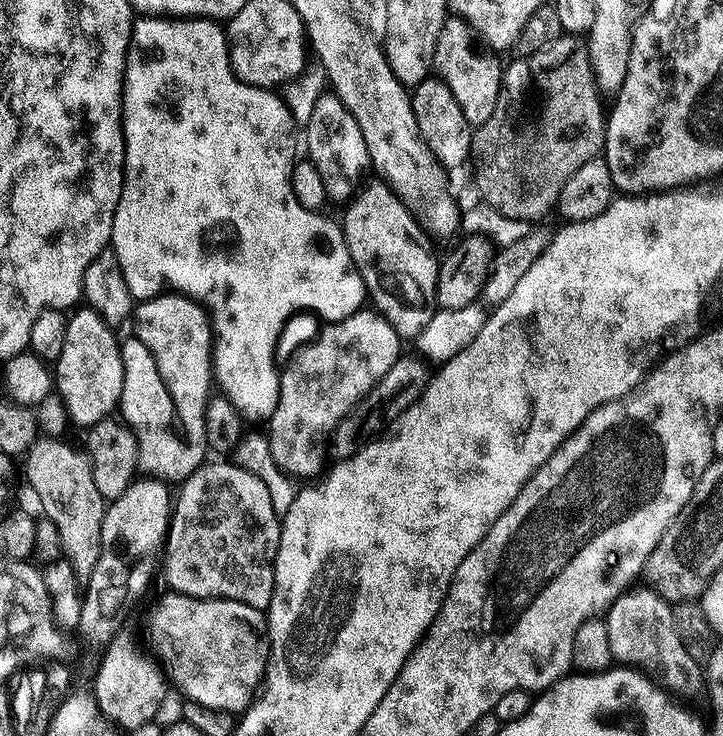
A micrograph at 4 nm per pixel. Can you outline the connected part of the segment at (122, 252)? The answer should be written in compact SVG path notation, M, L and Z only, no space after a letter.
M140 18L132 26L132 44L140 47L148 56L132 54L124 63L124 189L114 210L110 250L118 258L118 266L126 278L126 286L133 301L143 302L169 292L189 296L206 309L212 321L212 334L216 339L215 383L224 387L221 388L222 395L232 401L245 421L267 422L271 420L280 397L280 372L272 372L272 347L279 342L284 323L303 308L308 312L317 312L324 322L341 320L361 311L366 304L364 283L359 272L353 269L350 250L344 247L343 227L337 221L335 224L334 221L327 220L320 212L305 212L304 207L296 203L294 190L290 186L290 175L297 159L295 132L298 131L298 125L275 91L244 84L233 74L225 29L217 21L203 18Z

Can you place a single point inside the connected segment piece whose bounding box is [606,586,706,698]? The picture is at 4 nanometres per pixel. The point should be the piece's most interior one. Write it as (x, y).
(640, 623)

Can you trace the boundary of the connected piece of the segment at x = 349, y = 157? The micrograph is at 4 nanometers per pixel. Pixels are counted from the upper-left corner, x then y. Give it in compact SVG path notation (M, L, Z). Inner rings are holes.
M324 92L314 104L312 116L305 125L304 132L306 132L307 159L321 175L329 201L334 204L349 201L356 190L355 180L365 169L368 170L371 167L365 138L362 136L357 120L346 110L343 102L335 96L335 93Z

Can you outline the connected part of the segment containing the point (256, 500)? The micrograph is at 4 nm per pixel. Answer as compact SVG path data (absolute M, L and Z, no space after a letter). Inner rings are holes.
M233 462L210 464L192 473L192 484L196 484L200 496L204 496L204 492L212 496L212 516L208 516L208 524L196 528L196 540L188 544L188 568L162 568L162 576L172 587L169 589L181 596L197 596L200 600L237 600L246 606L267 610L274 590L282 518L275 513L270 490L262 477Z

